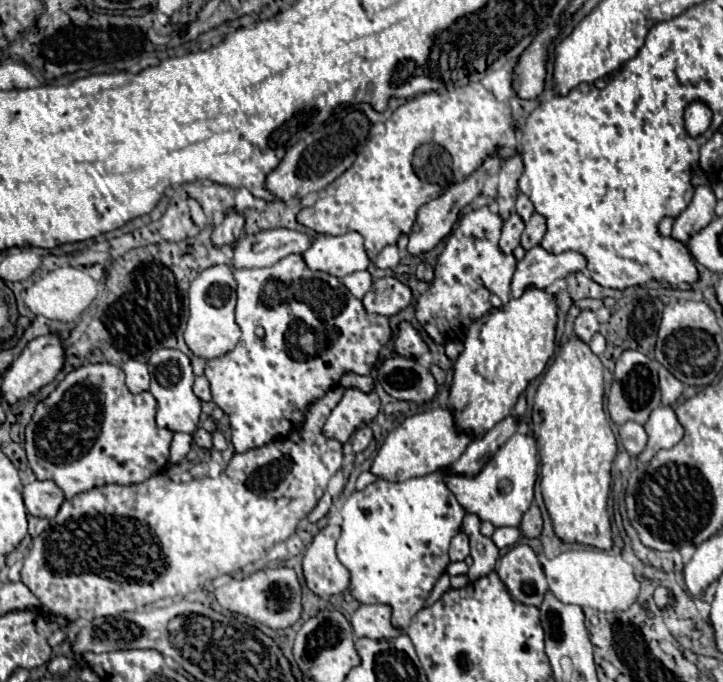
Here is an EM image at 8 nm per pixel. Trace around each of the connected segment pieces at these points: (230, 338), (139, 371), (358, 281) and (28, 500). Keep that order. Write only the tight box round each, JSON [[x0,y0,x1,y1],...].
[[184,264,240,358],[122,360,150,394],[342,270,372,298],[24,480,64,518]]

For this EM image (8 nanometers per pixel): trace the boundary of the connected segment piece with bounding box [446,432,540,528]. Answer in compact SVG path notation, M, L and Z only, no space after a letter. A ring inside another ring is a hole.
M516 432L498 452L488 460L482 472L474 478L468 476L446 476L448 488L454 492L456 500L466 508L466 512L478 514L480 520L492 522L496 528L500 526L520 526L524 512L530 508L534 500L534 484L538 476L538 448L536 440L530 434Z

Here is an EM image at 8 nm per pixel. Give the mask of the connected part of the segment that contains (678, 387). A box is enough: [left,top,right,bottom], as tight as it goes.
[660,366,684,404]

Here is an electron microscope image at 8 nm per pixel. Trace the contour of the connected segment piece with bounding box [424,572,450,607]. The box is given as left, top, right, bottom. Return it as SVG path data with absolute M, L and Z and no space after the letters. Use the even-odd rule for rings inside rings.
M445 572L434 585L430 596L426 599L424 607L431 606L436 601L438 601L449 588L450 576Z

